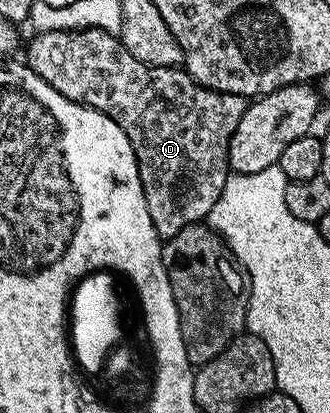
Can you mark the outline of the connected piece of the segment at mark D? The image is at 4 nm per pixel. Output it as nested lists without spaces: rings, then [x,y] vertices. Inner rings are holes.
[[[57,29],[55,33],[35,32],[33,36],[34,38],[31,39],[30,46],[26,49],[26,57],[24,56],[25,64],[29,65],[32,71],[36,71],[36,75],[40,75],[40,79],[44,79],[49,85],[56,87],[56,91],[60,91],[60,95],[64,95],[68,99],[86,106],[88,109],[95,109],[104,115],[108,115],[121,127],[124,135],[128,135],[128,139],[132,143],[132,151],[136,155],[136,163],[140,171],[140,183],[144,191],[148,215],[152,215],[152,223],[156,227],[158,236],[165,239],[176,235],[184,227],[205,222],[210,215],[210,206],[216,203],[216,199],[220,199],[220,195],[224,191],[224,183],[230,169],[230,140],[236,131],[236,123],[240,123],[240,115],[244,115],[248,104],[247,98],[240,95],[232,95],[231,93],[217,93],[214,89],[205,89],[182,67],[152,67],[151,65],[140,63],[140,59],[133,57],[123,47],[121,40],[115,34],[106,33],[102,29],[79,29],[77,31]],[[166,193],[172,200],[179,201],[182,205],[166,205]]]

